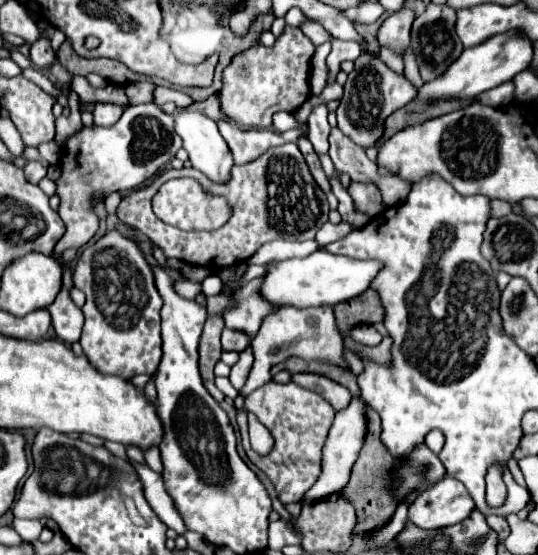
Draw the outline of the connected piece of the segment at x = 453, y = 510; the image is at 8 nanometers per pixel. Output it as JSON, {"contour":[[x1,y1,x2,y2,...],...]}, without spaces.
{"contour":[[444,476,420,494,408,510,408,520,422,530,446,528,461,522,474,508,468,490,456,478]]}

